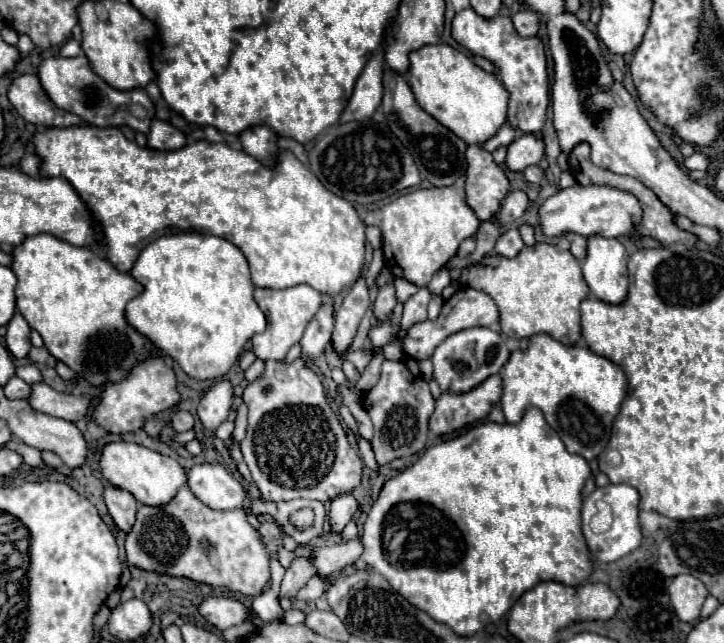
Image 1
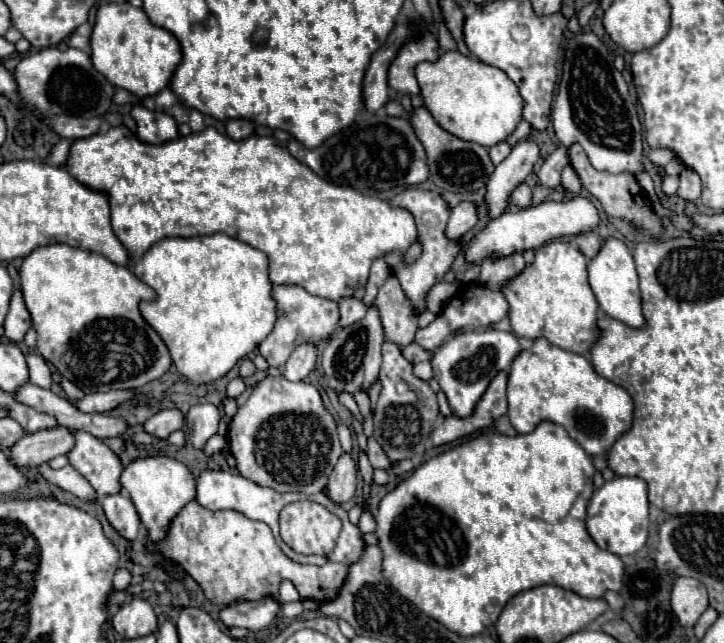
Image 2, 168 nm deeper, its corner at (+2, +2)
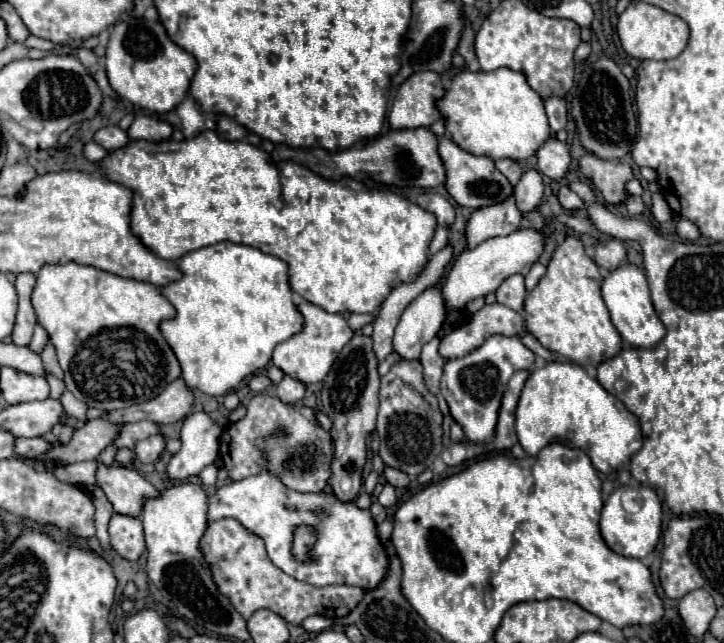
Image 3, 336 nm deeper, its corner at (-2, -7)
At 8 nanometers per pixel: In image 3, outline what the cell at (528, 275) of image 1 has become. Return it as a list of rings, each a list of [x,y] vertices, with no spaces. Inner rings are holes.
[[[574,236],[566,238],[556,248],[548,272],[524,302],[524,322],[528,330],[550,352],[580,366],[598,366],[604,360],[614,358],[624,348],[624,342],[602,300],[602,280],[600,268],[590,256],[586,256],[582,242]]]

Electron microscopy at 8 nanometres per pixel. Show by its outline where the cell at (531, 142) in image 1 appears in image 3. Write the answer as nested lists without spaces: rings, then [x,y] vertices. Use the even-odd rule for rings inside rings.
[[[514,196],[502,204],[478,208],[472,212],[466,224],[468,248],[476,248],[480,242],[496,236],[508,236],[520,226],[522,214],[514,204]]]

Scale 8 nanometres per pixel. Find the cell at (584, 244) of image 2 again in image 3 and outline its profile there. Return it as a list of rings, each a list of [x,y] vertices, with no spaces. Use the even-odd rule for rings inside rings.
[[[608,240],[608,242],[600,242],[596,246],[596,256],[594,256],[594,262],[604,270],[604,272],[612,272],[616,270],[624,260],[626,260],[628,252],[626,252],[626,246],[624,242],[620,240]]]

